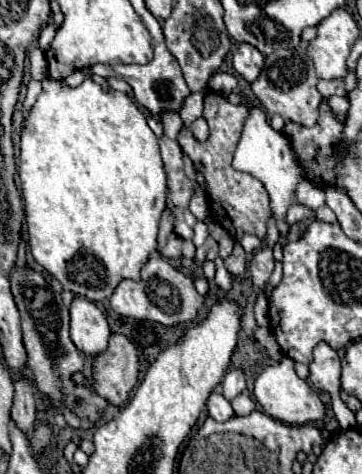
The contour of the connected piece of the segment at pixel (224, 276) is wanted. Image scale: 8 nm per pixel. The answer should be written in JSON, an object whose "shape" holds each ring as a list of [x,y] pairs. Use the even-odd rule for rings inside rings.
{"shape":[[[217,257],[215,259],[215,265],[217,265],[217,275],[215,275],[217,287],[223,289],[223,291],[231,291],[231,273],[223,267],[223,259]]]}

